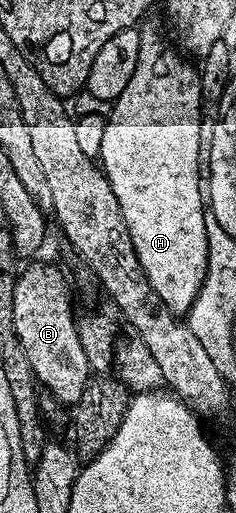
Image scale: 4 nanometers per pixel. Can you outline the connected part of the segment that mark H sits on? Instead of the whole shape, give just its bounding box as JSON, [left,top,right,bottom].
[97,29,209,316]

